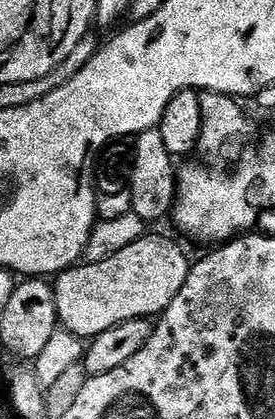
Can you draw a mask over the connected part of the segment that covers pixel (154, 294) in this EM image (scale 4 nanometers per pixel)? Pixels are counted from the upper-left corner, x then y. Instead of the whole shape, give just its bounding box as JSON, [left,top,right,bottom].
[55,236,190,340]

